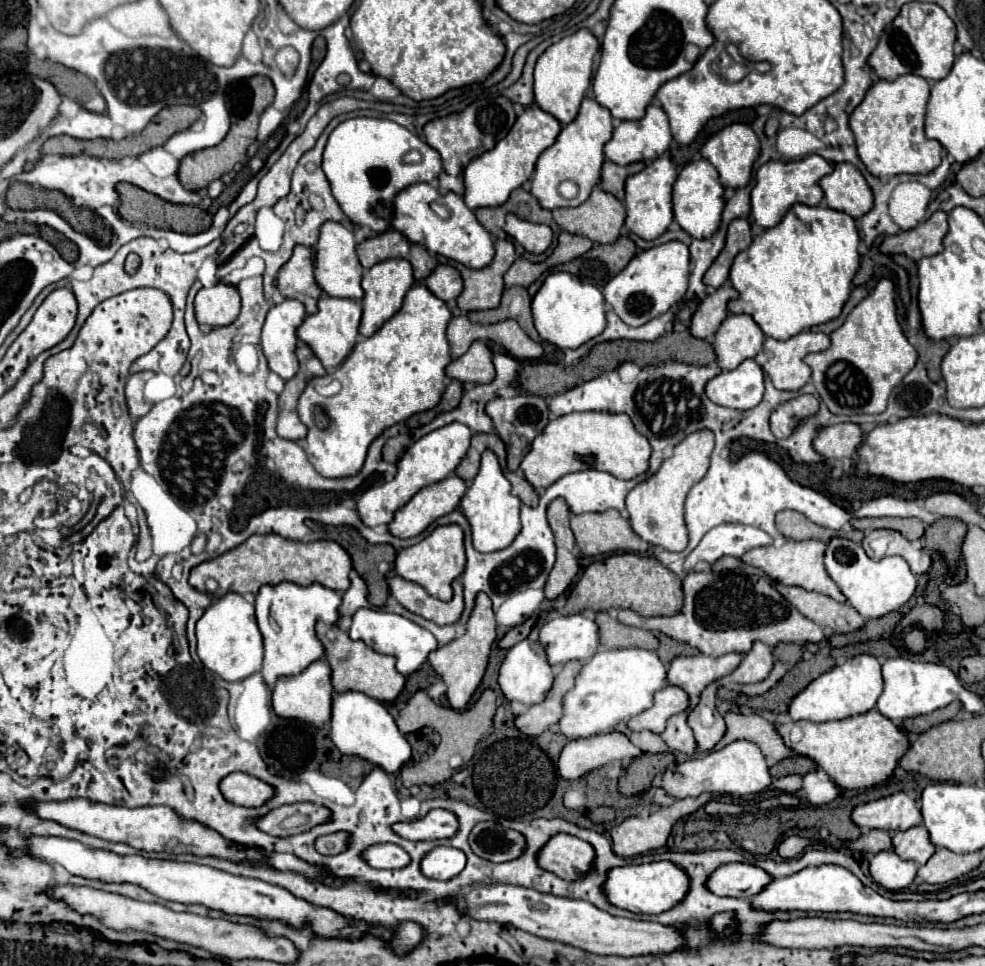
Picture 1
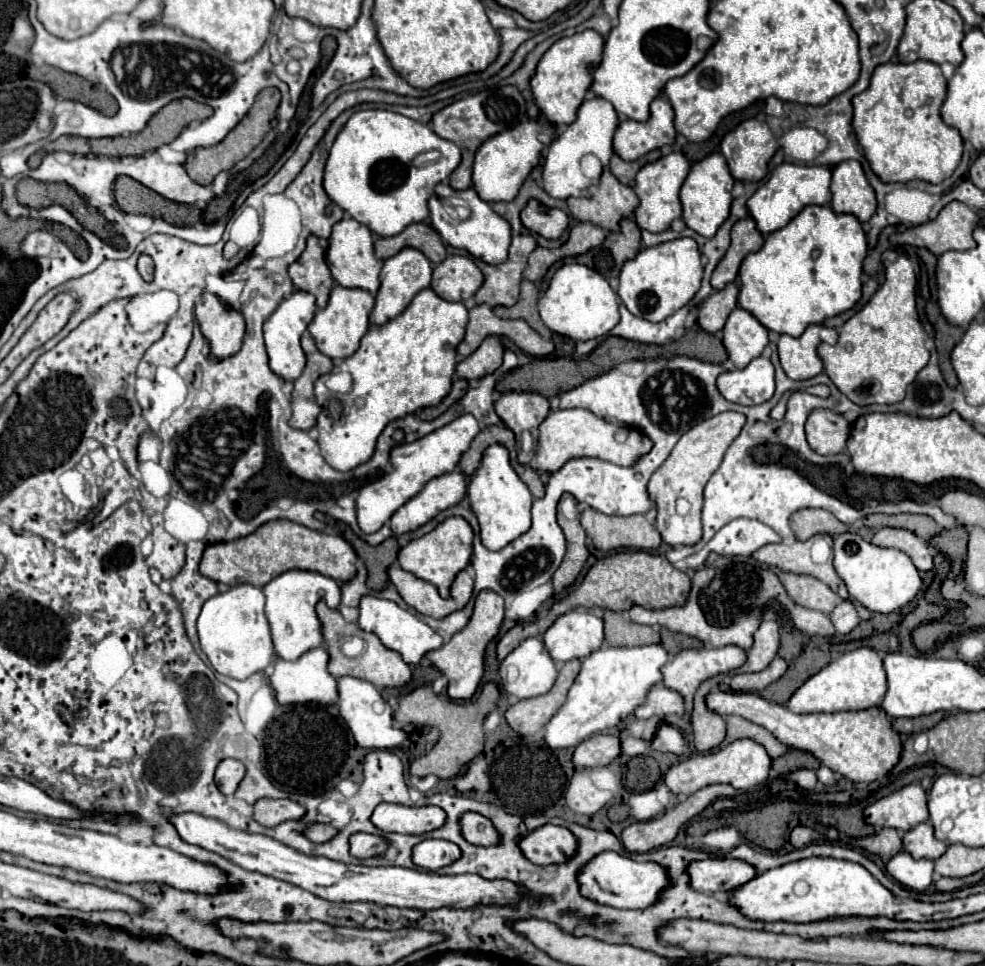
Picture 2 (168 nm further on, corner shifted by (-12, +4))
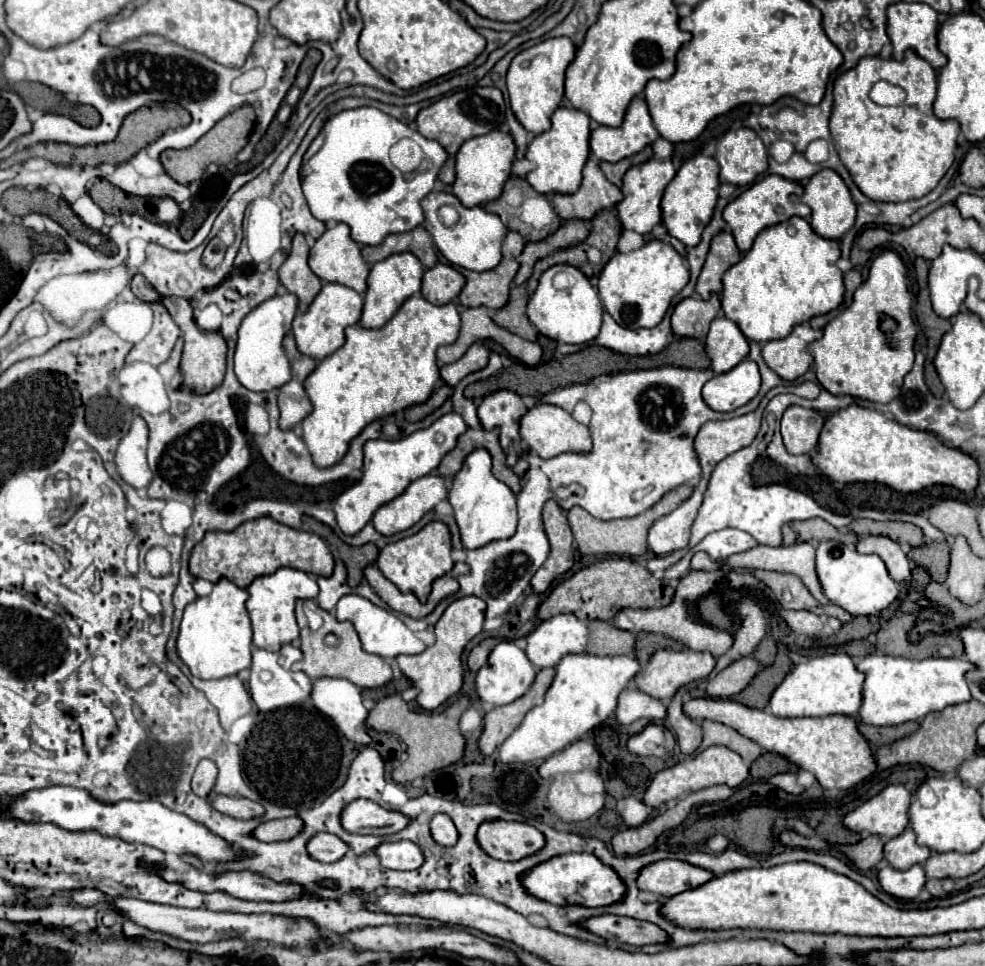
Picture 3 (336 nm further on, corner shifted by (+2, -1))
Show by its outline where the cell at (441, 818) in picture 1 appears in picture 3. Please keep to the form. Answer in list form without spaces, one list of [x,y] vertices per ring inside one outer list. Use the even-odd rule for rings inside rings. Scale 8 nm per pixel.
[[[356,799],[342,811],[342,827],[358,835],[392,835],[408,827],[412,819],[400,811],[388,811],[370,799]]]

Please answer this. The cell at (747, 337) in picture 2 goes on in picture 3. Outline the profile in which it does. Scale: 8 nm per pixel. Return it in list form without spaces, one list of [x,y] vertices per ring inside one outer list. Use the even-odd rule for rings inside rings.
[[[716,317],[706,337],[706,353],[712,359],[712,371],[726,373],[748,357],[748,339],[734,321]]]

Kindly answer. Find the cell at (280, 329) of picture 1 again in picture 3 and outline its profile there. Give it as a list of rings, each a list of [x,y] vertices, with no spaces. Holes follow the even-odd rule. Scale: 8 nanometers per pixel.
[[[292,293],[274,295],[256,309],[252,309],[238,331],[238,345],[234,355],[234,371],[238,381],[250,391],[280,389],[290,379],[290,363],[282,347],[284,335],[292,329],[292,319],[298,309],[298,299]]]

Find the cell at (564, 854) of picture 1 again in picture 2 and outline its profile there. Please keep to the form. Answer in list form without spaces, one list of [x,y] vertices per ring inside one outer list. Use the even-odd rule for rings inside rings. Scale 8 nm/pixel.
[[[544,824],[532,832],[526,832],[518,840],[518,848],[532,864],[554,864],[566,862],[570,854],[574,854],[574,834],[564,826]]]

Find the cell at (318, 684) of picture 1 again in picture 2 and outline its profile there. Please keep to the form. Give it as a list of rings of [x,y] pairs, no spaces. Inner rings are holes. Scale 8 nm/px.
[[[322,646],[304,652],[294,662],[276,658],[274,672],[270,676],[270,684],[272,684],[274,692],[276,692],[276,700],[280,704],[306,704],[306,702],[334,704],[338,700],[338,682],[326,670],[326,666],[328,666],[328,654],[326,654],[326,648],[322,648]]]

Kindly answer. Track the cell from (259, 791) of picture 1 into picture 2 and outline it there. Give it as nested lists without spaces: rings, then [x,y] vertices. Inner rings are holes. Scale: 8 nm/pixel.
[[[234,758],[220,760],[220,764],[216,766],[214,782],[216,782],[218,790],[224,796],[232,796],[236,792],[236,788],[238,788],[242,778],[244,778],[244,766],[242,766],[242,762],[238,762]]]

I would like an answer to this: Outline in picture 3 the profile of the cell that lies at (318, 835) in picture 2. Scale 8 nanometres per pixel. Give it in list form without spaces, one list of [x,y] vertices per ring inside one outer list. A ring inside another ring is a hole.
[[[294,815],[294,817],[262,823],[254,831],[254,837],[258,837],[260,841],[284,841],[284,839],[294,839],[302,829],[304,829],[304,821]]]

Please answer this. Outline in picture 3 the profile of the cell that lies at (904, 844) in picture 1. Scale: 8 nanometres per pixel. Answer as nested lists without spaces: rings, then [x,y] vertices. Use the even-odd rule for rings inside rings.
[[[908,827],[902,835],[886,841],[884,857],[888,859],[888,863],[894,869],[904,871],[904,869],[908,869],[912,865],[922,865],[930,857],[930,849],[928,847],[920,847],[916,843],[914,831]]]

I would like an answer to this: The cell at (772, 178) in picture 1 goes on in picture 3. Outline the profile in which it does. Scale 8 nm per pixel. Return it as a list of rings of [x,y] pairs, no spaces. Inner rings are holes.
[[[766,175],[758,183],[754,183],[750,189],[746,189],[740,197],[730,201],[724,209],[724,221],[730,225],[740,251],[746,253],[752,247],[752,243],[760,231],[764,231],[776,223],[788,221],[794,215],[808,217],[812,209],[802,199],[798,199],[802,193],[804,193],[804,187],[800,183],[784,179],[780,175]]]

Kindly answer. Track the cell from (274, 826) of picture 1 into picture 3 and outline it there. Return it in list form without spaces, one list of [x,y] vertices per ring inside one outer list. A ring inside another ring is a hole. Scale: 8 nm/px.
[[[216,797],[216,801],[212,799],[212,805],[220,813],[230,815],[234,819],[254,819],[254,817],[262,817],[266,813],[260,803],[244,799],[244,797]]]

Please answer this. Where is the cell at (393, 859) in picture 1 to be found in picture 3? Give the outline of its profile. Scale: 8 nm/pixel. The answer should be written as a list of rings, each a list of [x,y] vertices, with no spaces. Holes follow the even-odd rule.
[[[318,833],[308,843],[308,853],[324,863],[334,863],[348,853],[348,843],[332,833]]]

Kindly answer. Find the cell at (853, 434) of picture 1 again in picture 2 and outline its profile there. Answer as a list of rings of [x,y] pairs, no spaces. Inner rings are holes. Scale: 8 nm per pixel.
[[[816,408],[806,420],[806,440],[808,446],[818,454],[838,454],[846,448],[846,438],[850,434],[850,422],[824,408]]]

